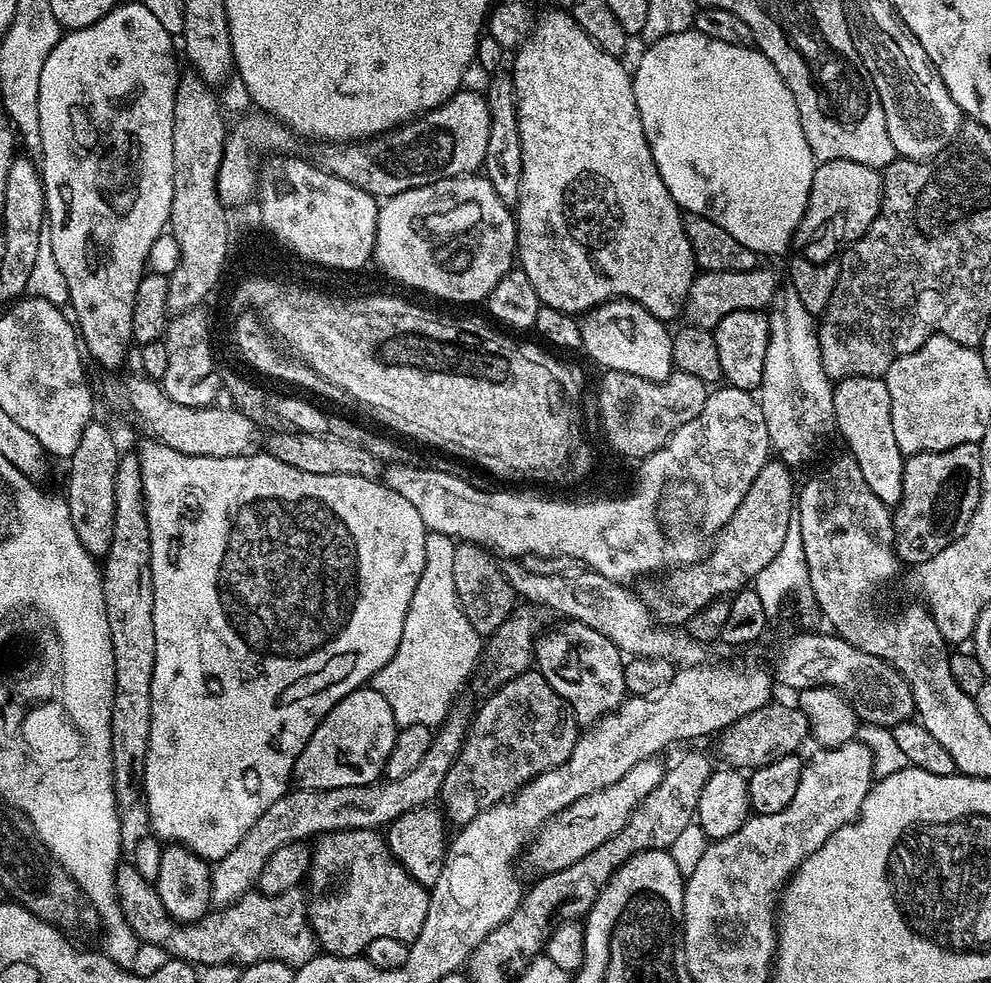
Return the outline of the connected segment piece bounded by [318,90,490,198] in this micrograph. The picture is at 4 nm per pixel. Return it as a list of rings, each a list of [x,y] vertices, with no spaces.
[[[461,90],[430,112],[393,128],[391,132],[359,142],[328,146],[318,159],[319,167],[377,198],[402,194],[411,188],[424,188],[447,176],[476,174],[484,167],[490,139],[488,101],[476,92]]]

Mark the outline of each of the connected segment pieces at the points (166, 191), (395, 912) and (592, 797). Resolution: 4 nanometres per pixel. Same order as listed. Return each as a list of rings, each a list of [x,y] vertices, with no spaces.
[[[124,2],[117,3],[116,7],[112,8],[102,18],[98,18],[98,22],[94,22],[88,28],[80,28],[76,31],[65,31],[61,35],[60,40],[52,45],[50,54],[46,58],[46,62],[42,66],[42,78],[38,82],[38,126],[42,134],[42,146],[38,153],[39,159],[42,161],[42,175],[44,177],[44,211],[46,213],[46,229],[49,232],[49,238],[46,241],[47,247],[51,249],[58,264],[58,268],[62,270],[62,275],[66,278],[66,286],[69,287],[69,296],[67,303],[72,306],[71,315],[74,317],[75,323],[78,325],[79,335],[82,337],[83,347],[98,360],[104,368],[116,368],[125,363],[125,356],[129,350],[130,345],[133,343],[132,338],[132,315],[134,314],[134,298],[136,291],[140,285],[140,279],[146,275],[146,265],[148,263],[148,255],[150,254],[151,246],[159,236],[166,232],[169,227],[168,219],[172,213],[172,199],[174,198],[174,97],[176,97],[176,87],[181,78],[181,73],[176,72],[176,56],[178,48],[172,45],[174,40],[173,33],[166,30],[166,26],[162,26],[162,22],[158,22],[158,18],[154,18],[154,14],[150,14],[150,10],[146,10],[146,6],[142,6],[138,2],[132,4],[124,4]]]
[[[347,828],[341,832],[327,833],[315,841],[312,848],[312,867],[306,877],[306,899],[308,901],[308,923],[312,926],[319,947],[330,956],[360,956],[374,942],[374,938],[398,938],[402,943],[411,945],[413,940],[422,934],[422,922],[426,922],[426,910],[428,909],[429,889],[420,885],[414,877],[406,871],[401,864],[392,857],[388,849],[387,839],[379,831],[370,828]]]
[[[656,758],[638,761],[617,784],[583,796],[578,802],[552,817],[531,841],[526,852],[526,860],[528,856],[529,862],[537,868],[537,873],[547,874],[562,870],[566,866],[574,866],[574,862],[578,862],[578,858],[586,858],[590,850],[598,850],[598,846],[602,846],[606,838],[614,838],[614,834],[618,834],[618,830],[626,826],[630,814],[634,814],[634,810],[643,802],[646,794],[650,794],[650,790],[654,790],[654,786],[662,782],[666,768],[658,761]]]

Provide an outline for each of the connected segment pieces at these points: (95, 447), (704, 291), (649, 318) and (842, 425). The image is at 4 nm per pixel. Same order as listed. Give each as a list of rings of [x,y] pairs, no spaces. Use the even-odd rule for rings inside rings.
[[[93,422],[82,432],[78,450],[70,453],[68,464],[68,492],[66,499],[70,518],[82,546],[92,556],[104,558],[110,550],[114,534],[114,478],[118,474],[121,449],[116,449],[116,440],[104,424]]]
[[[757,266],[745,272],[706,272],[701,271],[692,280],[688,291],[688,301],[684,312],[697,328],[715,329],[726,314],[735,312],[764,312],[775,301],[782,281],[768,268]]]
[[[609,300],[606,304],[600,304],[597,308],[593,308],[591,312],[587,313],[580,320],[580,333],[582,334],[582,352],[585,352],[590,359],[593,360],[596,364],[601,364],[601,369],[610,371],[610,372],[629,372],[634,374],[638,378],[646,378],[650,382],[662,383],[663,380],[668,380],[672,377],[674,371],[674,365],[672,362],[672,337],[673,333],[668,332],[669,325],[663,320],[654,318],[654,314],[647,312],[641,304],[635,304],[632,300]]]
[[[851,376],[833,387],[833,414],[835,431],[844,439],[847,455],[858,462],[866,486],[883,504],[895,506],[902,500],[902,478],[904,477],[904,453],[898,450],[894,438],[894,422],[890,418],[890,390],[886,390],[883,379],[875,376]]]

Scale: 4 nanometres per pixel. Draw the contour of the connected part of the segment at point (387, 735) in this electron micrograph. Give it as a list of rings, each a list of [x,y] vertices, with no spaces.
[[[365,686],[346,694],[338,706],[325,714],[310,742],[306,742],[296,763],[295,783],[301,789],[314,790],[377,783],[384,776],[390,750],[394,750],[397,731],[394,710],[390,710],[390,702],[378,690]]]

